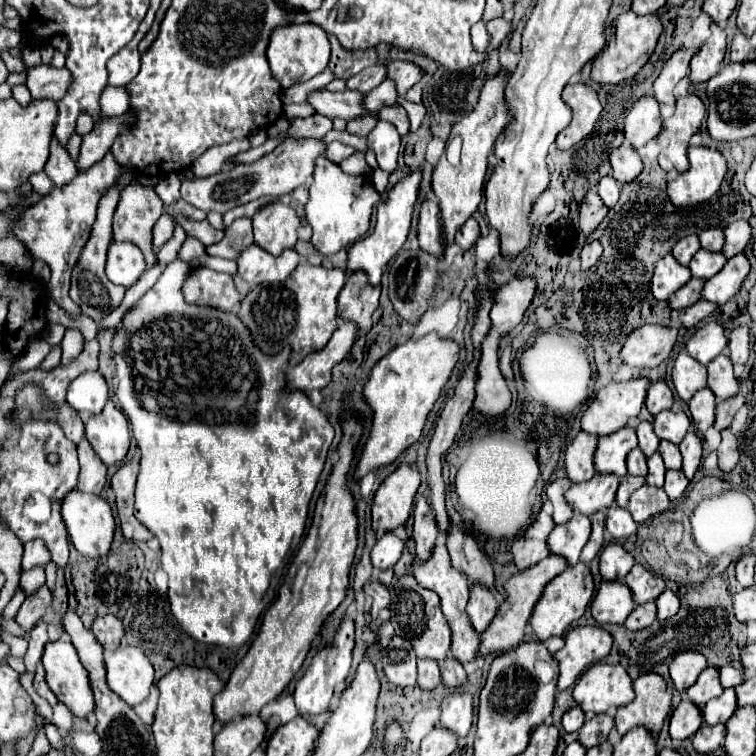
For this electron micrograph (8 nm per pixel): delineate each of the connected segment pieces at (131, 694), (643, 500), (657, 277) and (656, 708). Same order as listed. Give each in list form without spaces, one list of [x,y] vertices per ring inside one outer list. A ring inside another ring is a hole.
[[[119,646],[105,658],[109,688],[129,706],[141,704],[153,684],[153,666],[135,646]]]
[[[645,484],[645,486],[641,486],[639,490],[633,492],[633,496],[629,498],[627,508],[629,508],[633,520],[637,524],[643,524],[651,516],[667,510],[667,506],[669,506],[669,498],[667,498],[665,490]]]
[[[667,254],[655,266],[655,272],[651,278],[651,292],[657,300],[669,300],[669,296],[677,292],[681,286],[685,286],[687,280],[691,280],[689,268],[681,266],[673,258],[673,254]]]
[[[641,674],[633,682],[635,700],[617,710],[615,726],[619,734],[629,732],[635,726],[645,726],[653,736],[659,734],[665,716],[671,710],[671,694],[667,692],[667,682],[655,674]]]

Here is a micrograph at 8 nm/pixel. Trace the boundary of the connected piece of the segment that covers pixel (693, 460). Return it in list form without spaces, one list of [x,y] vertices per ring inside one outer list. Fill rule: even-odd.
[[[689,432],[683,442],[679,444],[681,448],[681,454],[683,454],[683,472],[685,476],[691,480],[701,464],[701,452],[703,452],[703,440],[697,432]]]

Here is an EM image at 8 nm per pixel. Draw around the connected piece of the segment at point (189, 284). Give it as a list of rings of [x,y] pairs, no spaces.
[[[193,268],[183,286],[185,302],[195,306],[217,306],[217,310],[235,310],[239,292],[233,276],[215,272],[211,268]]]

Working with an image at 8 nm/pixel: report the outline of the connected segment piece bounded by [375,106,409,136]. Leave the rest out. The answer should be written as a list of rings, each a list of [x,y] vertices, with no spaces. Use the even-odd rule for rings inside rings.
[[[391,106],[391,108],[381,108],[377,114],[375,114],[377,120],[387,120],[391,124],[395,124],[395,128],[399,130],[401,136],[409,134],[409,118],[407,118],[407,112],[405,108],[401,106]]]

